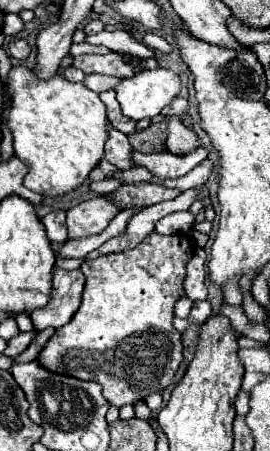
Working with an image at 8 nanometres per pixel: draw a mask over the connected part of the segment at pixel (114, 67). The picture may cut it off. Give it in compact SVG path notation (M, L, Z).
M118 53L80 55L80 57L74 57L74 67L82 69L86 75L98 73L98 75L112 75L120 79L128 79L140 71L134 59L118 55Z

